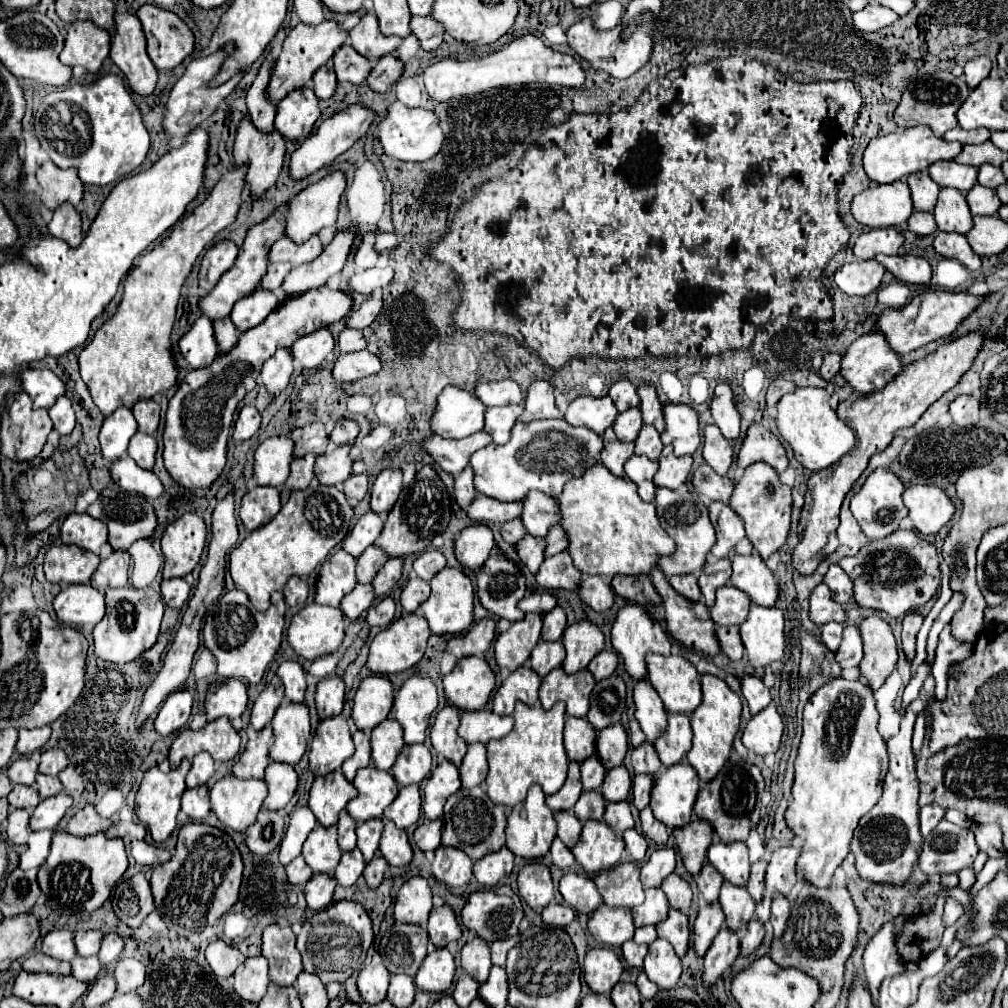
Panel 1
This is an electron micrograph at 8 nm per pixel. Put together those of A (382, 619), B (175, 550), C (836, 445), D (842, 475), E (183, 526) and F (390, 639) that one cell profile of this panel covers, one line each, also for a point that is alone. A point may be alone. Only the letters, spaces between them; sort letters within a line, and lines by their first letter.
A
B E
C
D
F

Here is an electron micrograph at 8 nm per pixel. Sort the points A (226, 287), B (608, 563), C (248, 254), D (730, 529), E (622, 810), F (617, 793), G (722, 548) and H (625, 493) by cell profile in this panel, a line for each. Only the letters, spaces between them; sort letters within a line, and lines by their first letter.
A C
B H
D G
E
F

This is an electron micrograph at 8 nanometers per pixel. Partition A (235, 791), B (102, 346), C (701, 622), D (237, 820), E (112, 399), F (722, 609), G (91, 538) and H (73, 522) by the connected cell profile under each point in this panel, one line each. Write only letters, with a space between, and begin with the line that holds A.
A D
B E
C
F
G H

